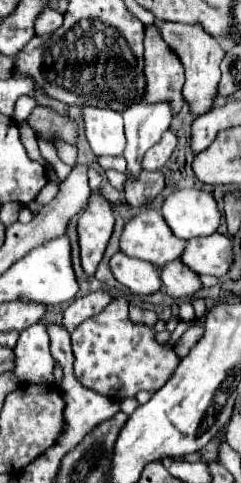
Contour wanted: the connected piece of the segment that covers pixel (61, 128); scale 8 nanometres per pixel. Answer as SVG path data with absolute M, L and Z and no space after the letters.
M36 105L30 117L26 119L26 123L38 133L38 137L46 137L46 141L54 143L54 139L62 139L64 143L76 145L76 137L78 137L76 121L70 119L68 115L56 113L50 107Z

